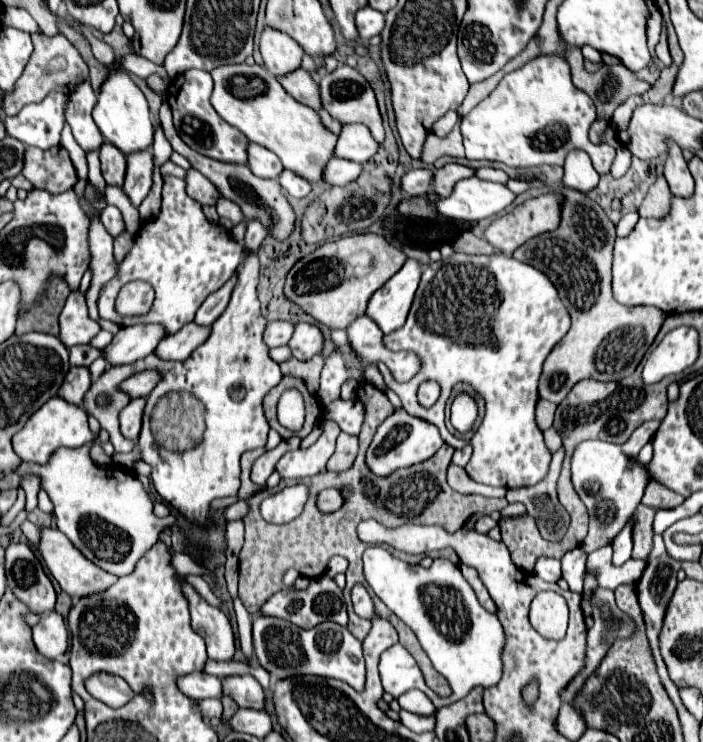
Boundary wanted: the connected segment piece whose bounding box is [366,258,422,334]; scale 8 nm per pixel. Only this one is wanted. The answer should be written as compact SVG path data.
M408 258L404 268L400 268L368 302L366 314L380 326L384 334L400 328L406 322L418 280L422 278L422 264Z

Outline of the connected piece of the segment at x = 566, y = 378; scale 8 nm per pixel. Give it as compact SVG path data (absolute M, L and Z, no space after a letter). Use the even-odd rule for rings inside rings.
M542 166L538 172L524 172L520 180L542 180L546 186L566 192L560 228L546 232L522 244L514 258L544 272L558 288L562 304L572 316L572 328L554 346L544 362L540 378L540 398L560 404L562 398L580 380L622 380L624 368L636 358L636 366L658 336L666 314L654 306L622 306L612 298L612 252L616 242L616 224L606 212L580 192L562 188L562 172L558 166ZM548 364L552 364L548 368Z

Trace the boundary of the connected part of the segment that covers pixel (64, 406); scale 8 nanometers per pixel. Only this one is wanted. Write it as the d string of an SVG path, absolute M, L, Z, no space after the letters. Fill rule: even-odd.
M54 396L34 416L30 416L28 424L12 438L12 446L14 446L14 452L24 462L44 464L44 462L48 462L50 454L56 448L60 448L60 446L78 448L78 446L90 442L92 438L94 436L92 436L92 432L88 428L88 414L84 412L84 408L60 400L60 396Z

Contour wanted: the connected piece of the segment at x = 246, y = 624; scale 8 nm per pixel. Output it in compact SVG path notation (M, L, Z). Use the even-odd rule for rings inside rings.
M240 596L234 598L234 612L238 618L238 638L240 638L240 648L246 654L246 658L250 660L254 656L254 644L252 644L252 618L248 614L248 610L244 608Z

